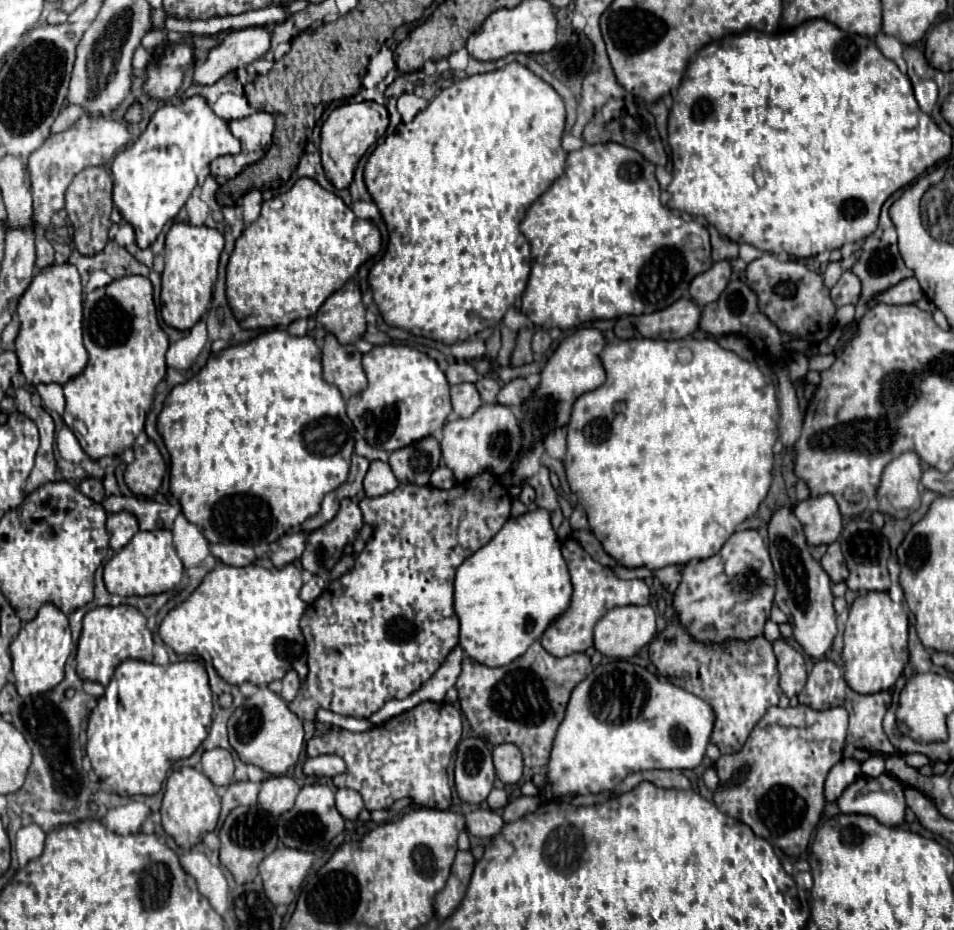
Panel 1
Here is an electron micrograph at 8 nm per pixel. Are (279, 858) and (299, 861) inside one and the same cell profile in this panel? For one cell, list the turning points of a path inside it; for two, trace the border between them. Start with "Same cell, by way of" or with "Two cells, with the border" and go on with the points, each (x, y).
Same cell, by way of (289, 859)

